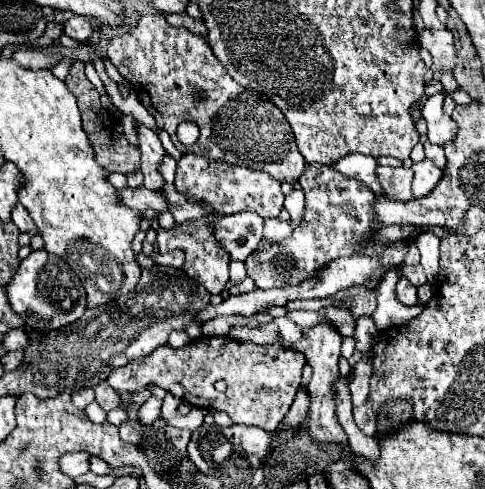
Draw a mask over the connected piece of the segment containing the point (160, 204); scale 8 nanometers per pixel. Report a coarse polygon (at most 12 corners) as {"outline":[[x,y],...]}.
{"outline":[[123,189],[121,201],[137,211],[169,209],[163,191]]}

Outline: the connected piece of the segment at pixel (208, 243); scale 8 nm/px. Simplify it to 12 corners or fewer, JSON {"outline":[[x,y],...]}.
{"outline":[[207,221],[157,231],[161,253],[183,249],[185,273],[211,295],[229,281],[229,257]]}

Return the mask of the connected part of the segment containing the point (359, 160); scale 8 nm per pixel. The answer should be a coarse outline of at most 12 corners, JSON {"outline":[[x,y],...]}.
{"outline":[[353,153],[333,165],[345,177],[367,185],[377,197],[383,187],[377,159]]}

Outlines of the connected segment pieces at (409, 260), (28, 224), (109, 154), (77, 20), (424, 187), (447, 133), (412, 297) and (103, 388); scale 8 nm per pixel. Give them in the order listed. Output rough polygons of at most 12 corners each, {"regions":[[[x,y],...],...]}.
{"regions":[[[413,239],[409,241],[403,263],[399,269],[409,265],[419,265],[419,251],[417,251]],[[17,203],[13,209],[13,223],[35,237],[35,223],[27,209]],[[73,61],[65,79],[77,97],[95,159],[123,175],[139,171],[139,147],[119,133],[97,89]],[[81,15],[65,21],[65,35],[85,43],[93,33]],[[429,159],[413,163],[413,197],[427,197],[443,177]],[[443,93],[423,105],[430,143],[455,139],[457,123],[443,111]],[[399,277],[395,295],[403,305],[417,303],[417,289]],[[107,383],[95,387],[101,409],[121,407],[119,393]]]}

